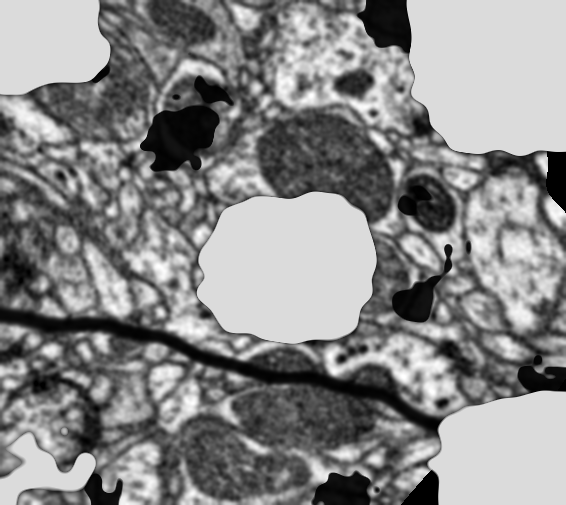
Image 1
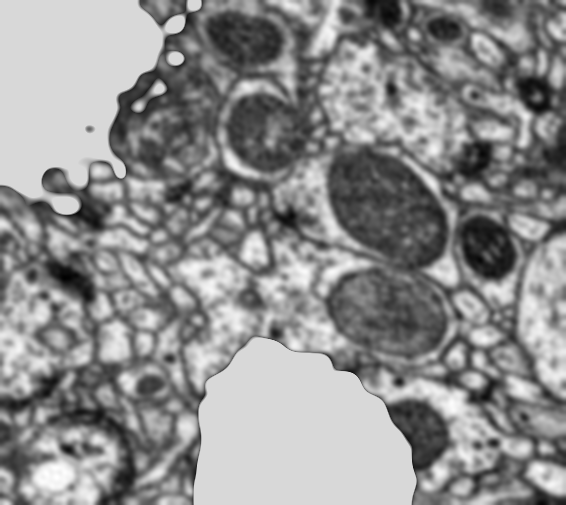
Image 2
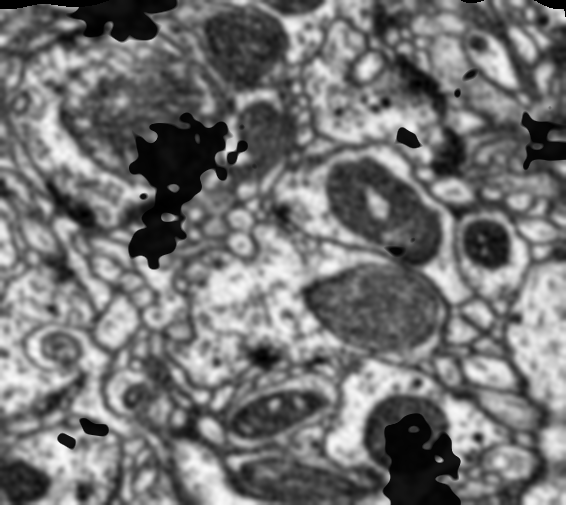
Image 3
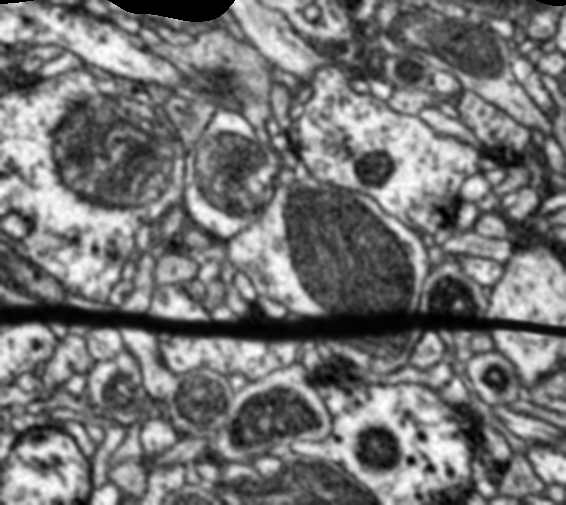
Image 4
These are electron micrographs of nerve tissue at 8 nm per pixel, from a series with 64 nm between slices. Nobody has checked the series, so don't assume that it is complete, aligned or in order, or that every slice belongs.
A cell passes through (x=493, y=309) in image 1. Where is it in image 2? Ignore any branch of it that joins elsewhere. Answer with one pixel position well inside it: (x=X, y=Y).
(x=508, y=357)

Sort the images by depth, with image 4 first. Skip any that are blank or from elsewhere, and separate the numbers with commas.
4, 1, 2, 3

